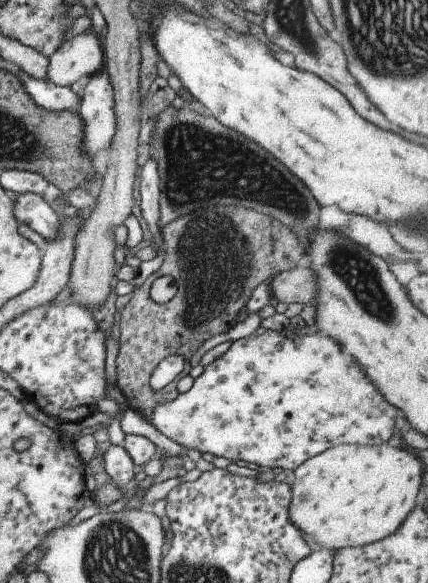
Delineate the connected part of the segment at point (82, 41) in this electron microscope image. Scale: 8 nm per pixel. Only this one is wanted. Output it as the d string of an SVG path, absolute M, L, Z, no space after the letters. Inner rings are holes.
M83 32L63 41L49 57L48 79L60 87L70 88L80 77L102 71L103 58L96 34Z

